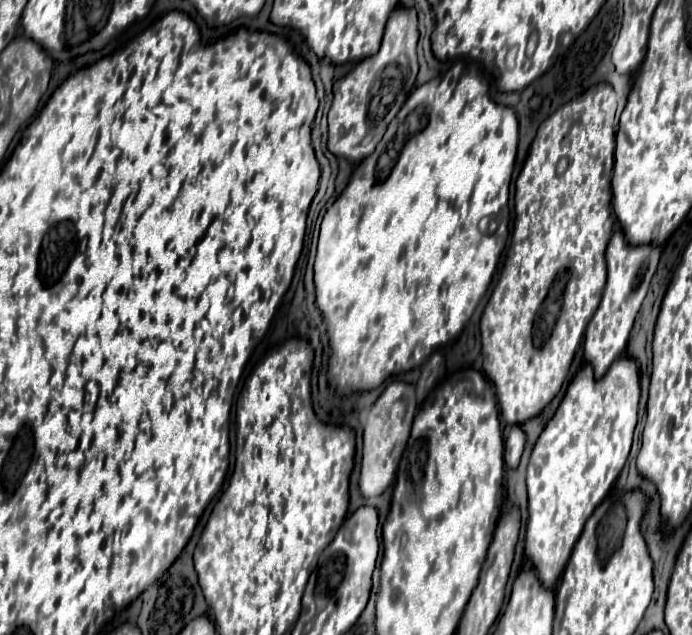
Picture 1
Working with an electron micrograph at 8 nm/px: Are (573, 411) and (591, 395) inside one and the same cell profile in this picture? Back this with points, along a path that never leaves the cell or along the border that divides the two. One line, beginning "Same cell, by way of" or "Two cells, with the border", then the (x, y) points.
Same cell, by way of (584, 407)

